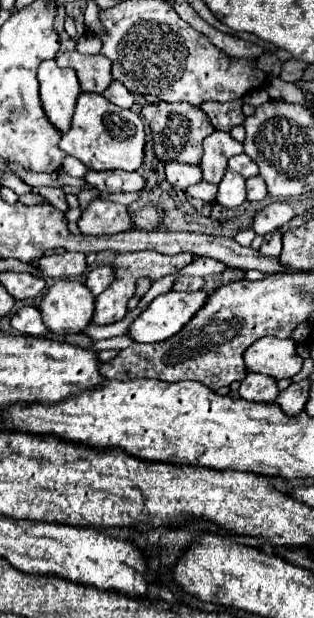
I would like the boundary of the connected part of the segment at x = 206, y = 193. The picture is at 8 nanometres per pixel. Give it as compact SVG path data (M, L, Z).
M201 181L201 183L197 183L197 187L189 187L189 191L187 191L187 195L199 197L203 201L213 201L215 193L217 193L217 185L207 183L207 181Z

